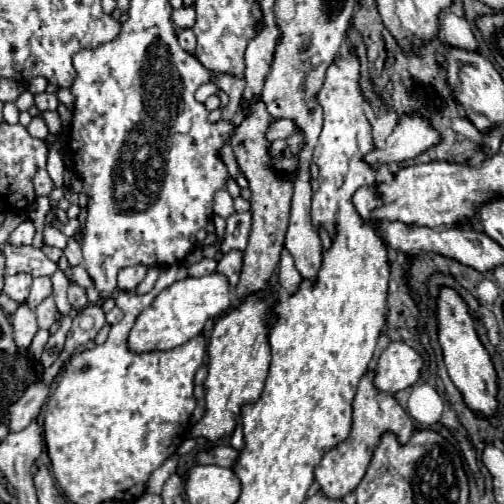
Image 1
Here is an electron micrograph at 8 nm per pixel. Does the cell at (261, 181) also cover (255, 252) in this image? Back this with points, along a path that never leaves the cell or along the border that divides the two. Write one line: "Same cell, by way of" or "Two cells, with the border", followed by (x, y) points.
Same cell, by way of (259, 220)

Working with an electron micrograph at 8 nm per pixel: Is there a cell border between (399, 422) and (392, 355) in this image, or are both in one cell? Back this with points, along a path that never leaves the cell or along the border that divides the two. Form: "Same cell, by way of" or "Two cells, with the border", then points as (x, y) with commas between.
Two cells, with the border (373, 371), (374, 387), (377, 388), (378, 391), (394, 395)

